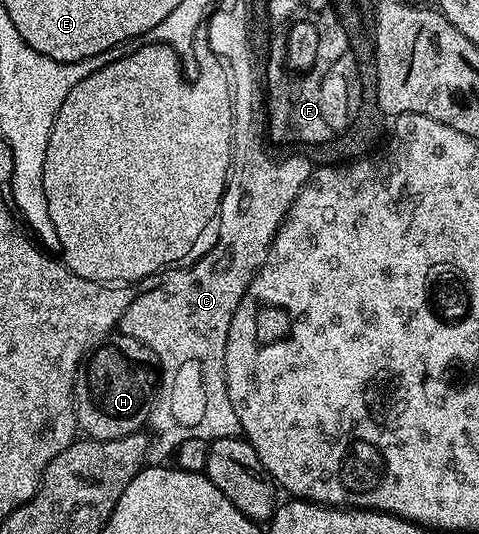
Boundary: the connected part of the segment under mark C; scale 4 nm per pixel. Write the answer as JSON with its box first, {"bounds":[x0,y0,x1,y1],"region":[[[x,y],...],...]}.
{"bounds":[119,84,315,448],"region":[[[240,84],[233,86],[233,165],[229,168],[229,184],[225,187],[221,212],[215,223],[217,243],[188,268],[170,269],[155,288],[134,293],[119,323],[120,333],[143,343],[153,353],[159,367],[157,397],[149,413],[147,426],[169,448],[176,448],[183,440],[236,438],[241,434],[239,416],[235,416],[235,408],[231,408],[231,396],[227,396],[225,349],[228,329],[231,328],[235,308],[239,308],[239,300],[243,300],[253,275],[265,263],[269,246],[273,243],[285,213],[315,169],[303,155],[296,152],[290,153],[290,158],[269,158],[264,148],[267,145],[265,115],[253,100],[247,100],[249,96],[241,87]]]}

